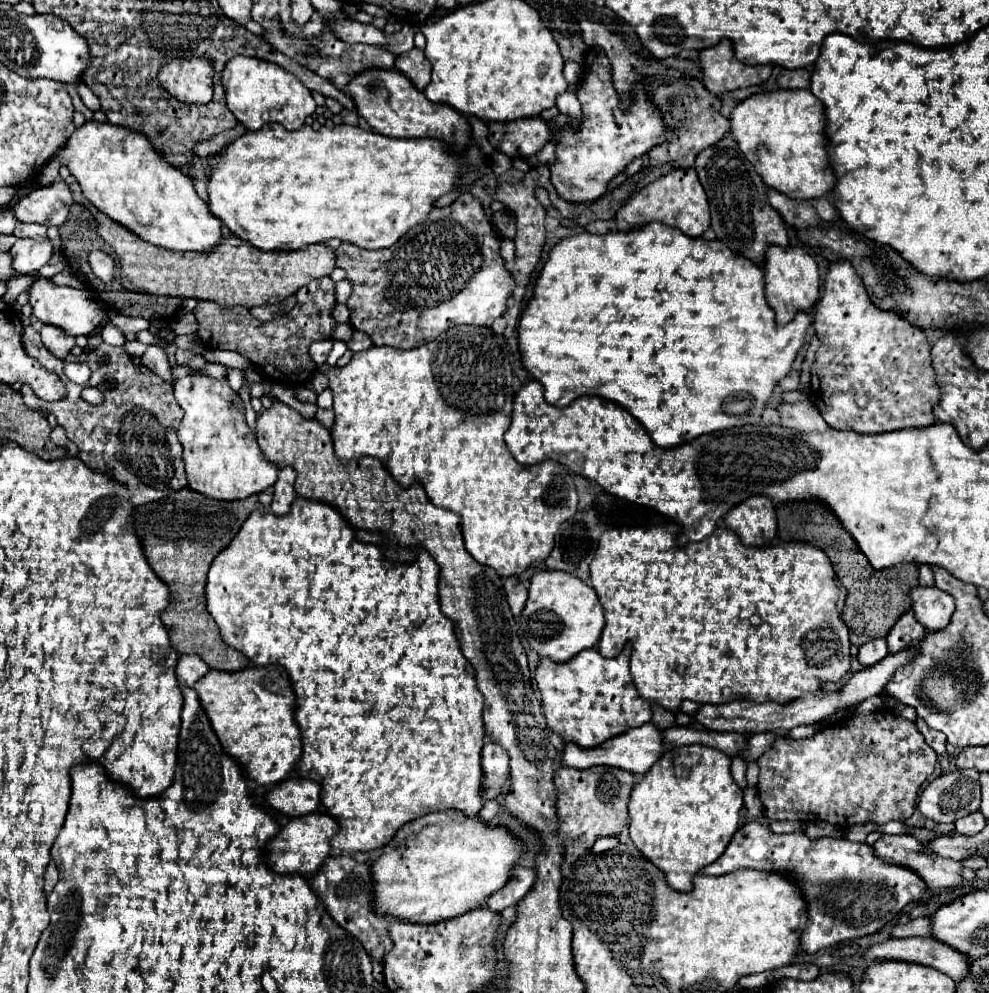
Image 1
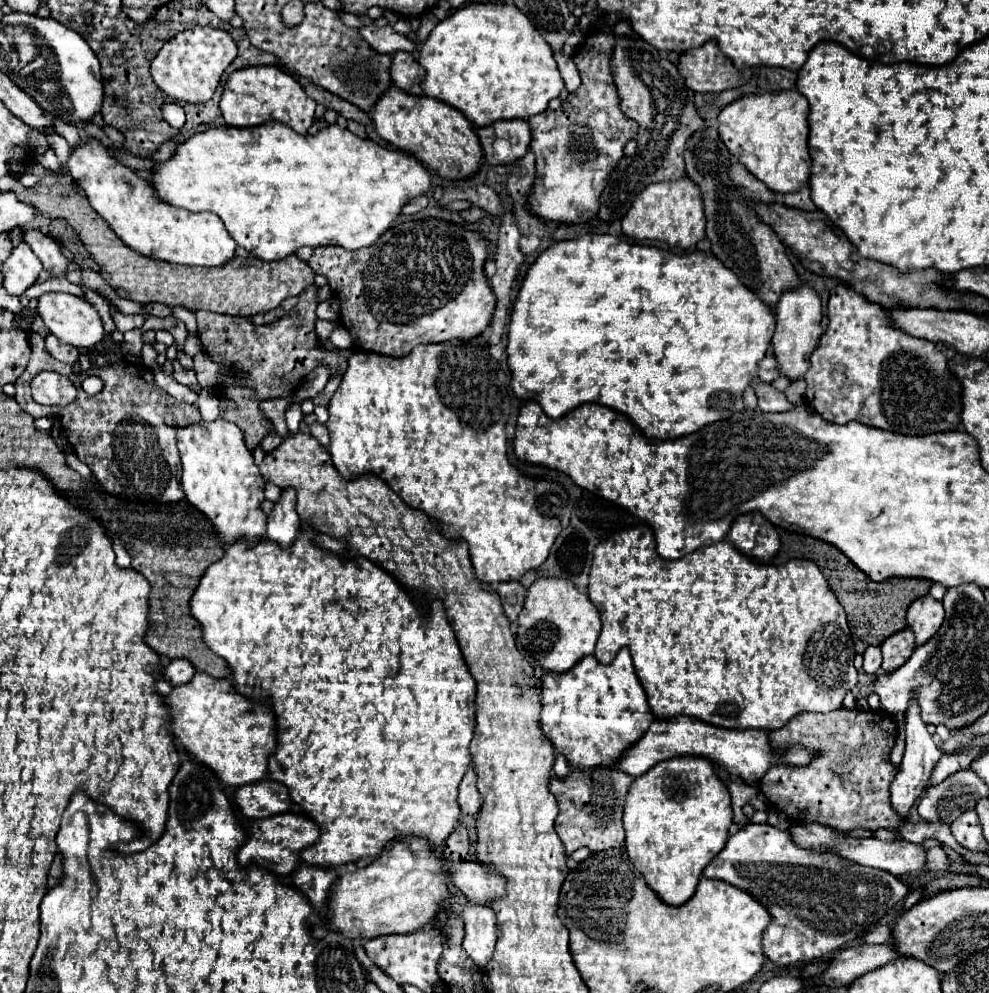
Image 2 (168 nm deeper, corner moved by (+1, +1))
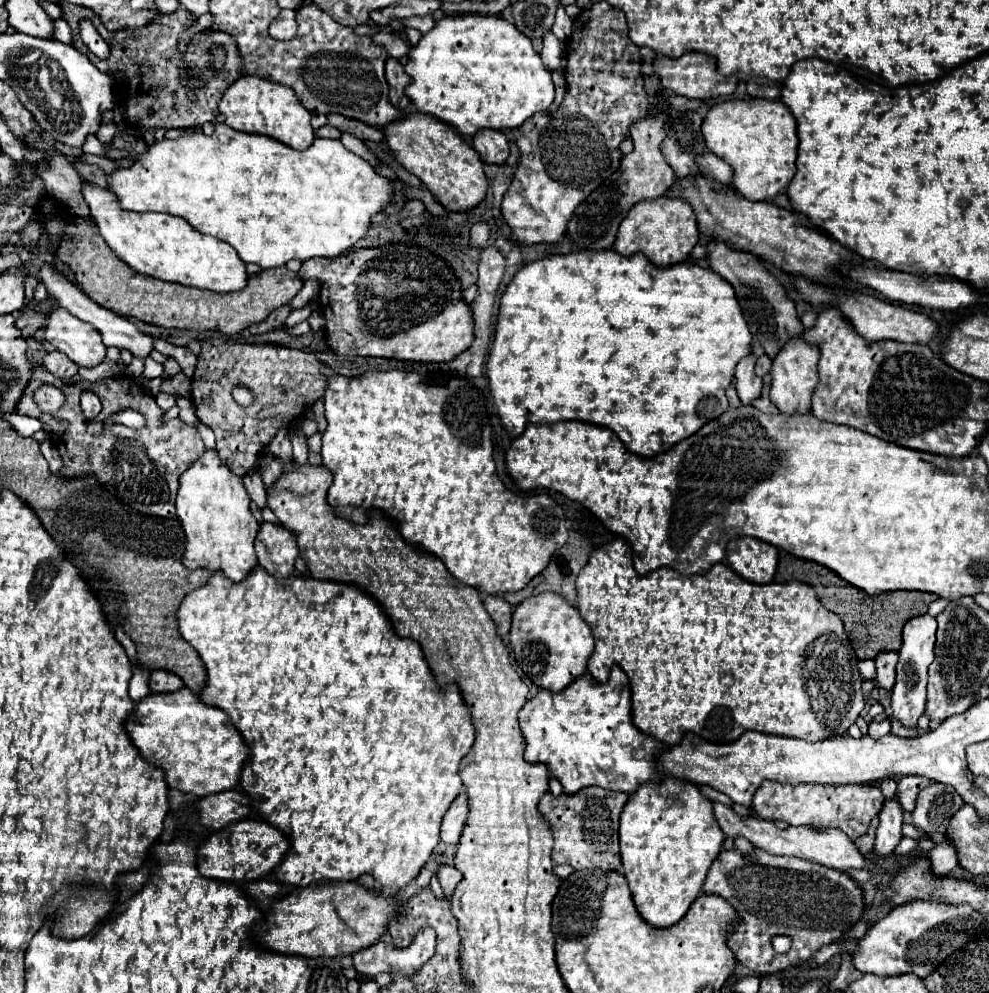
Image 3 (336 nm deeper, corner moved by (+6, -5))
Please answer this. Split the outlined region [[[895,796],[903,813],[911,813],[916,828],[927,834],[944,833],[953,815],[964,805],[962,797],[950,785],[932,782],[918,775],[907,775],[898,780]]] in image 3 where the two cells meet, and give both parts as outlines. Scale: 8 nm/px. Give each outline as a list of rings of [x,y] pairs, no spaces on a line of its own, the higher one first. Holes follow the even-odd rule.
[[[907,775],[898,780],[895,796],[903,813],[912,813],[919,792],[932,784],[930,779],[918,775]]]
[[[932,782],[918,793],[911,817],[920,831],[946,834],[950,819],[963,805],[963,799],[955,792],[955,788]]]

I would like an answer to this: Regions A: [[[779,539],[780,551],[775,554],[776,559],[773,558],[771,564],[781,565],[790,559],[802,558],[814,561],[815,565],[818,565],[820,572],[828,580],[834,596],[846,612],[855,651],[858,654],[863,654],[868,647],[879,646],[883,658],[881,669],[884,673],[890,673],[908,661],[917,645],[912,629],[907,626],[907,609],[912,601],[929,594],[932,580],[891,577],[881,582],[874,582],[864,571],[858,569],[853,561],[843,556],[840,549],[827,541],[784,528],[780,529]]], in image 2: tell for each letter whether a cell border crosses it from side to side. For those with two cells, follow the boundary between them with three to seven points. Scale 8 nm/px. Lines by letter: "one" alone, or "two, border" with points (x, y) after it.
A: two, border (907, 626), (890, 634), (879, 646)

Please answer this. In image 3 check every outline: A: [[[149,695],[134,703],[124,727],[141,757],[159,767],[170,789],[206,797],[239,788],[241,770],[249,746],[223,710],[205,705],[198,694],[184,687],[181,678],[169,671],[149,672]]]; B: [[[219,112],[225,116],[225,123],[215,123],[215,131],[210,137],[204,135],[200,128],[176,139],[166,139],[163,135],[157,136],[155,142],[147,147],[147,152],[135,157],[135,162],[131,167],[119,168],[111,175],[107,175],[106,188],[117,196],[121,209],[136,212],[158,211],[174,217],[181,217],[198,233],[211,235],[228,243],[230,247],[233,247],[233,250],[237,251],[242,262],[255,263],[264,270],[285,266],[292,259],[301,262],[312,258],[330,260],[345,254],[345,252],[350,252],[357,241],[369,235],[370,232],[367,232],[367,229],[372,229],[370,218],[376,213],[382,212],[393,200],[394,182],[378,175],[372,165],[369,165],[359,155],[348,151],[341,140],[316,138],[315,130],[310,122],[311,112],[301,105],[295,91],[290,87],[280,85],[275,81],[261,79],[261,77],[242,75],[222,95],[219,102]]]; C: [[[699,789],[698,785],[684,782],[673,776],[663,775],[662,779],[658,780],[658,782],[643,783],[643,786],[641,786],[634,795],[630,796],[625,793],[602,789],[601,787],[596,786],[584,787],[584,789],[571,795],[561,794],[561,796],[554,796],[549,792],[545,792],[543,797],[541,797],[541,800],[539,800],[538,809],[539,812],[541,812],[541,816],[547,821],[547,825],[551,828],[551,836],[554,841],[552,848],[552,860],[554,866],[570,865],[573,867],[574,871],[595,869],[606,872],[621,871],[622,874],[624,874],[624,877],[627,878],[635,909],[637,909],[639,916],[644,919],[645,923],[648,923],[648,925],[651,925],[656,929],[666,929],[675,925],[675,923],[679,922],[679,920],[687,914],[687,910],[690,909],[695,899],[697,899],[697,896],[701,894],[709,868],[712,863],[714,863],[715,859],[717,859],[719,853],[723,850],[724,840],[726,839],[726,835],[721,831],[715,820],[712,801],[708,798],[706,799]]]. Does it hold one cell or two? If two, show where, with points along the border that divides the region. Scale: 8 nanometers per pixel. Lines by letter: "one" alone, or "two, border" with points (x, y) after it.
A: two, border (183, 687), (172, 692), (150, 693)
B: two, border (224, 124), (244, 132), (266, 134), (297, 150), (309, 146), (315, 137)
C: two, border (629, 796), (619, 816), (618, 843), (621, 870)

